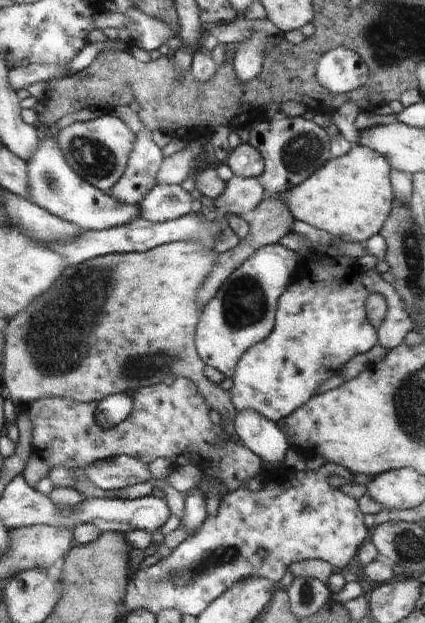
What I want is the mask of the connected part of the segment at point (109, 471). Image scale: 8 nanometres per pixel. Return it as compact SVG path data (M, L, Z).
M119 455L113 459L92 464L85 470L88 479L91 479L99 488L119 490L125 486L149 481L151 472L147 465L140 458Z

